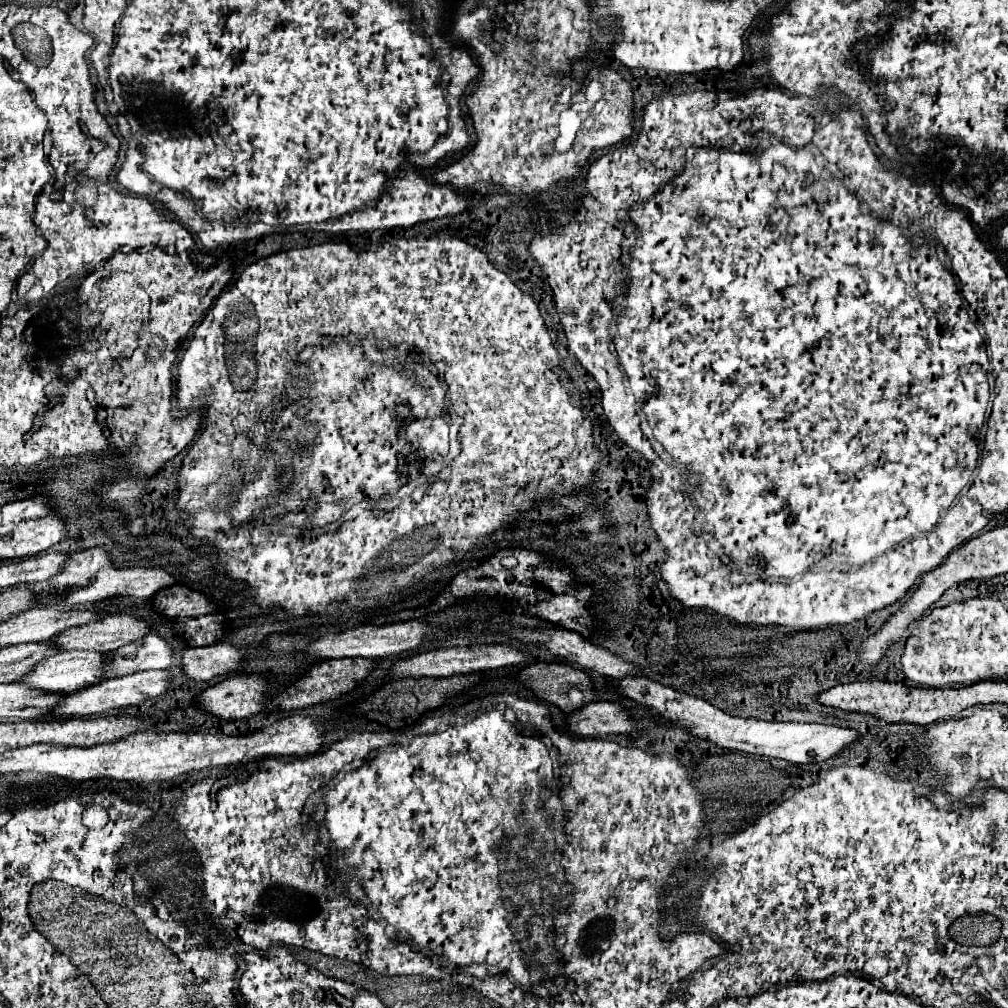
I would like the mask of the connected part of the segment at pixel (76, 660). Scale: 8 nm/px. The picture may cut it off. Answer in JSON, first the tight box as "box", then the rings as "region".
{"box":[19,651,105,693],"region":[[[63,651],[55,657],[49,657],[47,661],[41,661],[27,673],[27,677],[21,677],[19,683],[25,683],[31,689],[39,689],[45,693],[75,693],[83,689],[85,685],[91,685],[101,679],[101,671],[105,667],[105,655],[97,651]]]}

